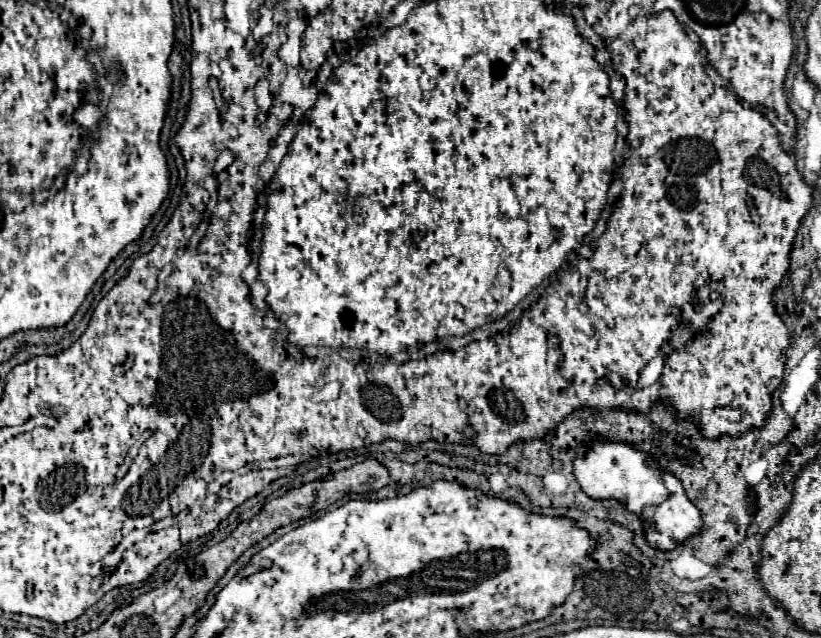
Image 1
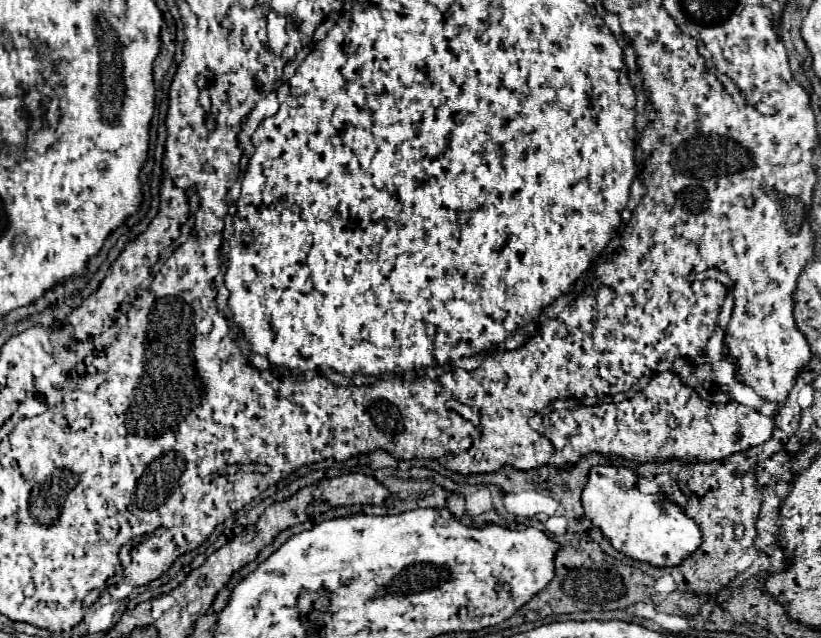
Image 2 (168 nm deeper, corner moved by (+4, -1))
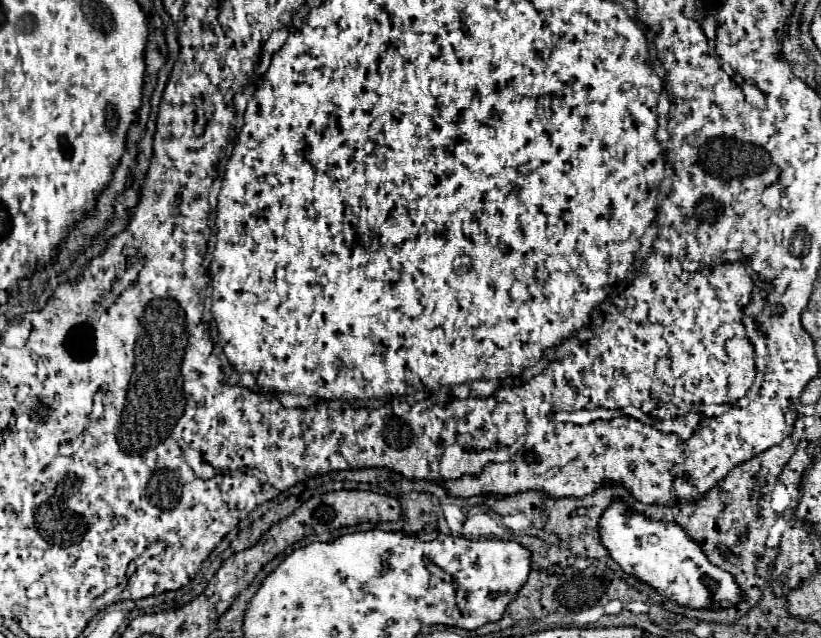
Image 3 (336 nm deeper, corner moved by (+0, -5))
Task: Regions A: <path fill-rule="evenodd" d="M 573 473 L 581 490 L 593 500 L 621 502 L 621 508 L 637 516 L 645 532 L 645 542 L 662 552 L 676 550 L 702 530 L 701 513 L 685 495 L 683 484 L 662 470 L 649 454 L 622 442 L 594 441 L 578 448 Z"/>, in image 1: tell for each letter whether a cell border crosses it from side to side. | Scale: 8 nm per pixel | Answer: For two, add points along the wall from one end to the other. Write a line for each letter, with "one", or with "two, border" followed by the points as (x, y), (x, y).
A: one

